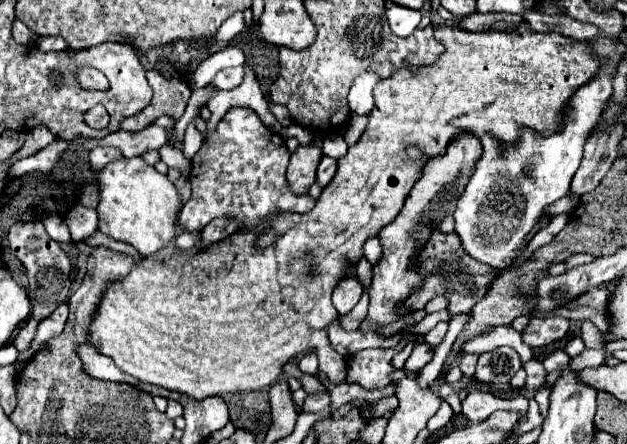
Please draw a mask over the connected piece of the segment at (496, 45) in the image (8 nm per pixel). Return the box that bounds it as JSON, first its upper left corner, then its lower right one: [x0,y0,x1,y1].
[90,23,598,399]

